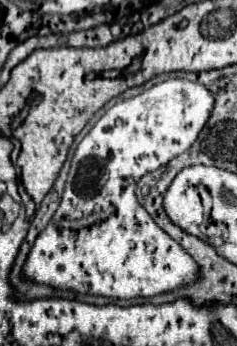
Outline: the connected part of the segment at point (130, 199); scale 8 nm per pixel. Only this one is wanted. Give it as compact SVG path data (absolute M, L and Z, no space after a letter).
M168 79L108 109L76 147L60 207L44 231L36 237L22 267L22 277L54 289L116 299L154 297L196 283L198 263L182 249L180 243L154 223L146 209L138 203L134 189L138 177L166 165L170 159L190 149L200 129L206 125L212 107L214 95L204 85L186 79Z

